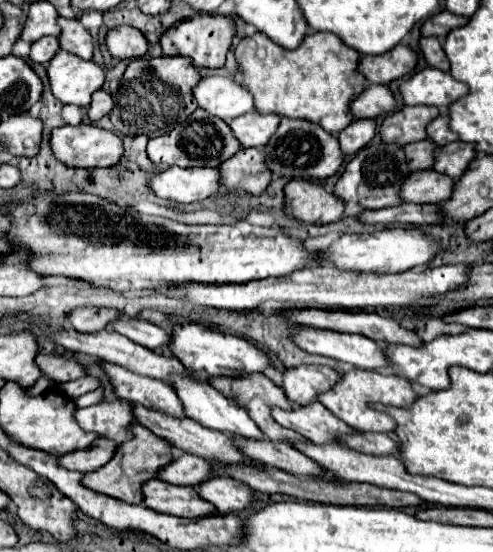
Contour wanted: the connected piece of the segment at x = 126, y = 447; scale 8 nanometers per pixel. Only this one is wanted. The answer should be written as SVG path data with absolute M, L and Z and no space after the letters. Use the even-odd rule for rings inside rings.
M134 424L132 432L134 432L134 440L120 444L116 456L100 470L88 472L82 482L84 482L84 486L88 486L100 494L124 500L128 504L140 504L144 500L142 484L156 478L158 472L172 462L172 444L160 436L156 438L156 434L150 432L148 428L144 428L142 424Z

